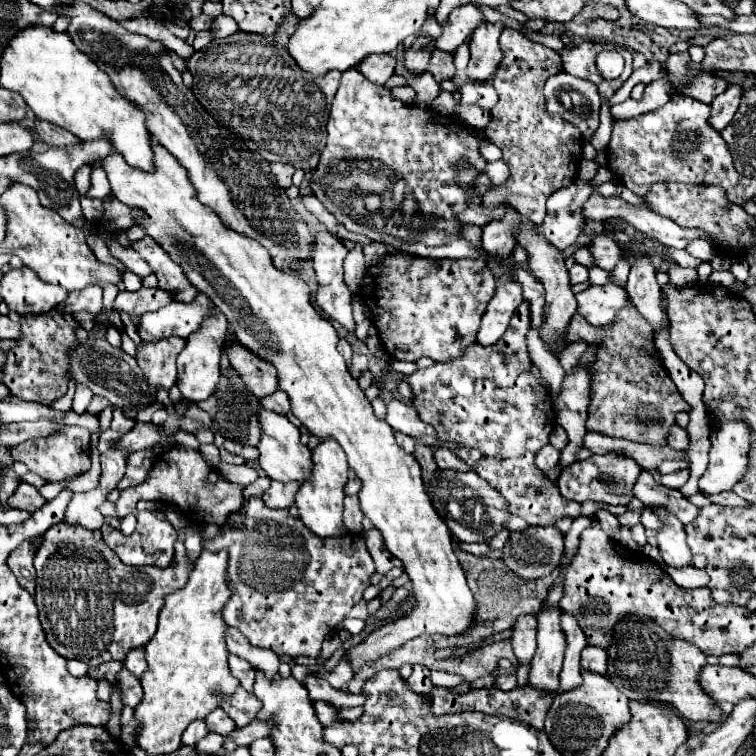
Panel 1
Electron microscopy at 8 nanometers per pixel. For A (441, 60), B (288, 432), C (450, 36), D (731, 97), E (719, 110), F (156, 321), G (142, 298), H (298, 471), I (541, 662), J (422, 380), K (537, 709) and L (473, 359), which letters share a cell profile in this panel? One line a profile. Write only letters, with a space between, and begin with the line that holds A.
A
B H
C
D E
F
G
I
J L
K

